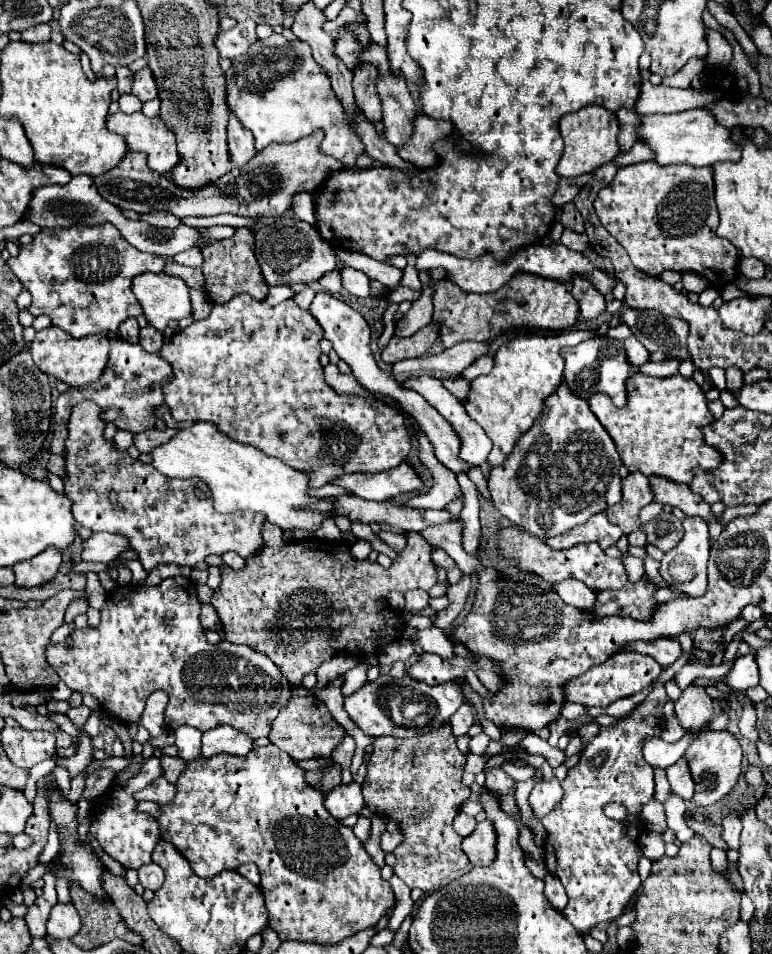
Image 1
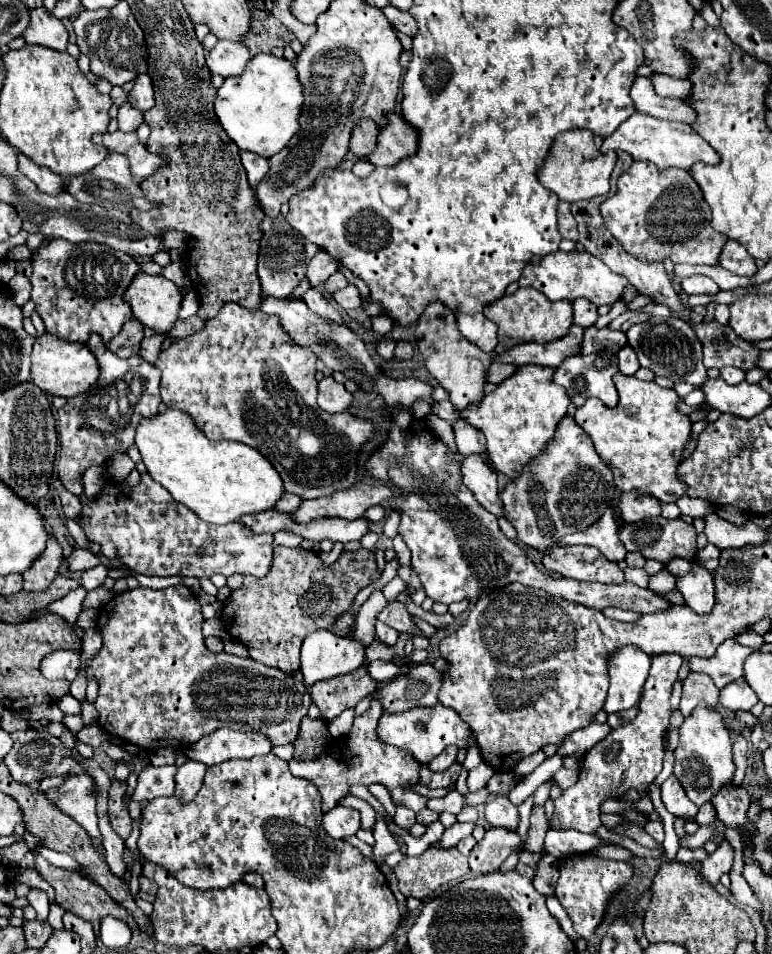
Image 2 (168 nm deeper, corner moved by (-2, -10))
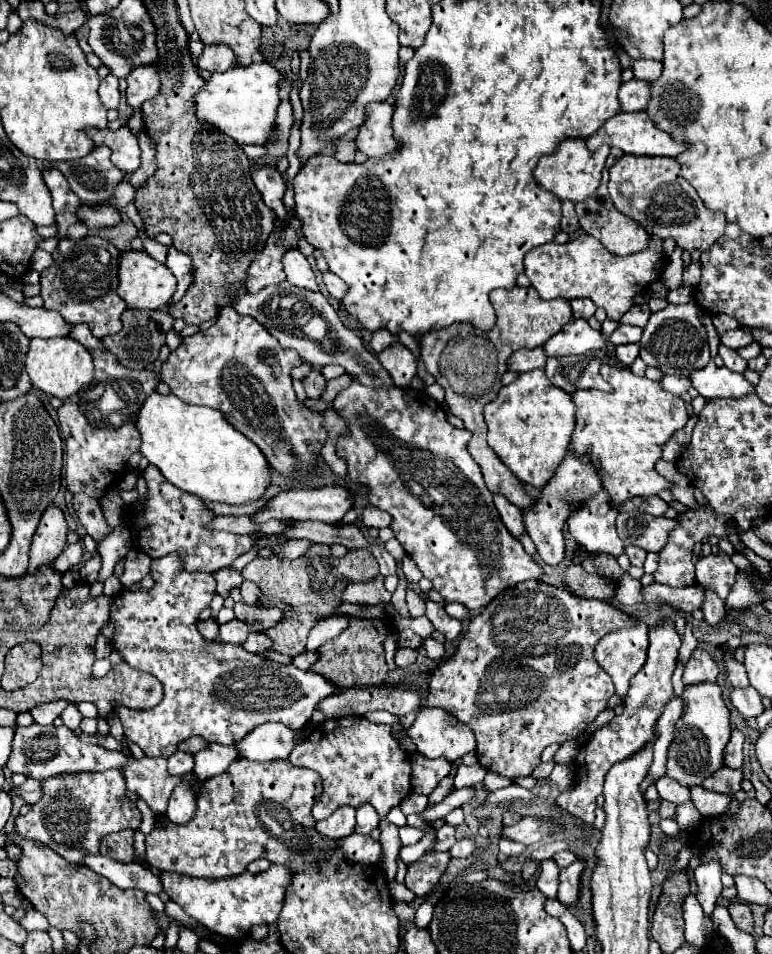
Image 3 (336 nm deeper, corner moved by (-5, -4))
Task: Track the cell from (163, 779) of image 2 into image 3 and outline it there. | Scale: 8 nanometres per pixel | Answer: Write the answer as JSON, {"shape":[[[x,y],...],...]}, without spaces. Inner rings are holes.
{"shape":[[[177,751],[177,753],[173,753],[167,761],[169,761],[169,765],[167,765],[167,771],[169,771],[169,773],[183,775],[183,773],[193,771],[193,757],[191,757],[189,753]]]}

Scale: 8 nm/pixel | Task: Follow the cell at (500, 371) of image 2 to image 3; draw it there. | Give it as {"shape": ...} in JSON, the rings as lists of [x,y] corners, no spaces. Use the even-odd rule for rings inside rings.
{"shape":[[[541,347],[535,349],[521,349],[515,351],[509,359],[507,359],[507,369],[515,371],[515,373],[525,373],[525,371],[533,371],[533,369],[543,369],[545,365],[545,355]]]}

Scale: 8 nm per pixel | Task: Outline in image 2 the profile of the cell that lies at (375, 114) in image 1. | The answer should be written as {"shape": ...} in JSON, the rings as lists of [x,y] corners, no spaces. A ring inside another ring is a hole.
{"shape":[[[366,119],[366,121],[362,121],[362,127],[364,127],[364,129],[354,129],[354,131],[352,131],[352,137],[350,137],[350,151],[352,151],[356,157],[370,155],[370,153],[372,153],[372,147],[376,145],[378,125],[372,123],[370,119]]]}

